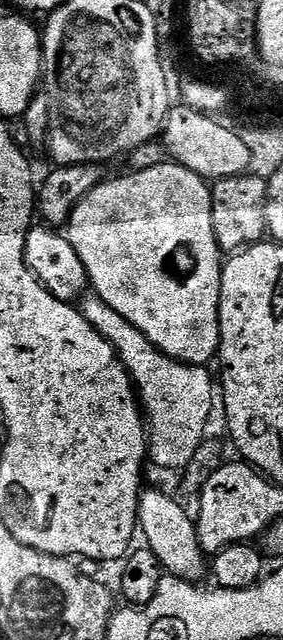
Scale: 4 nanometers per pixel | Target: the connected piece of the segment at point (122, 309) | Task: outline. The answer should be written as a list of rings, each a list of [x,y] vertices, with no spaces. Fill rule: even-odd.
[[[175,161],[164,162],[155,168],[146,170],[134,169],[133,174],[125,174],[122,178],[113,178],[110,182],[98,181],[93,190],[87,192],[74,208],[67,223],[67,237],[69,243],[79,252],[79,260],[89,273],[91,290],[96,297],[107,303],[119,316],[139,328],[153,346],[158,346],[164,354],[179,362],[186,362],[189,366],[205,366],[209,361],[218,357],[221,348],[221,329],[219,328],[219,300],[221,299],[221,272],[223,269],[223,252],[217,247],[215,228],[211,222],[211,208],[213,207],[213,191],[210,183],[186,166],[180,166]]]

